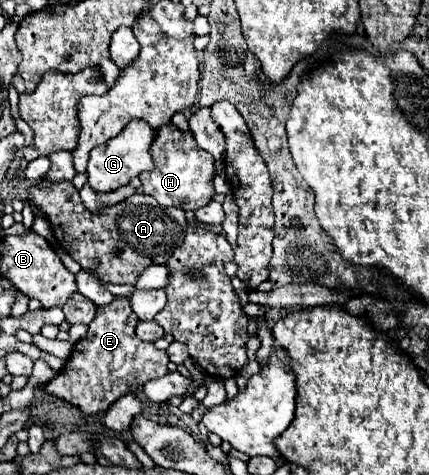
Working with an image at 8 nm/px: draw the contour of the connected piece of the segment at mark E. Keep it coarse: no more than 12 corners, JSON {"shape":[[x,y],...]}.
{"shape":[[127,298],[99,306],[45,394],[87,416],[167,374]]}

